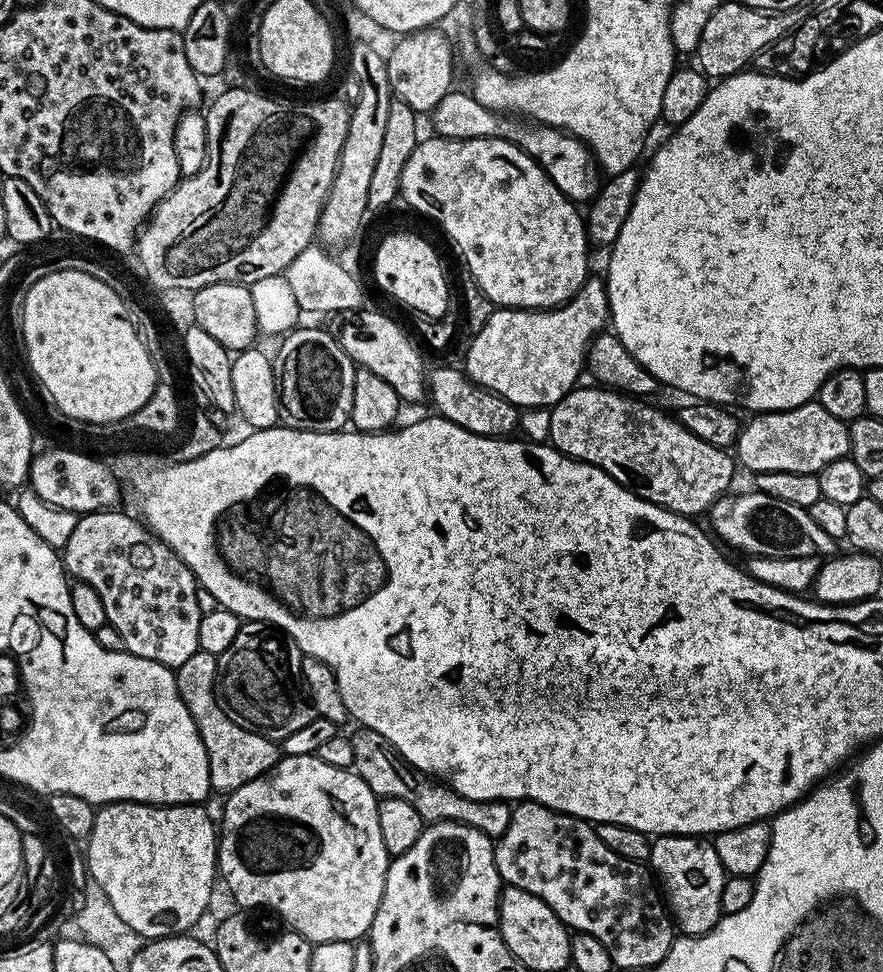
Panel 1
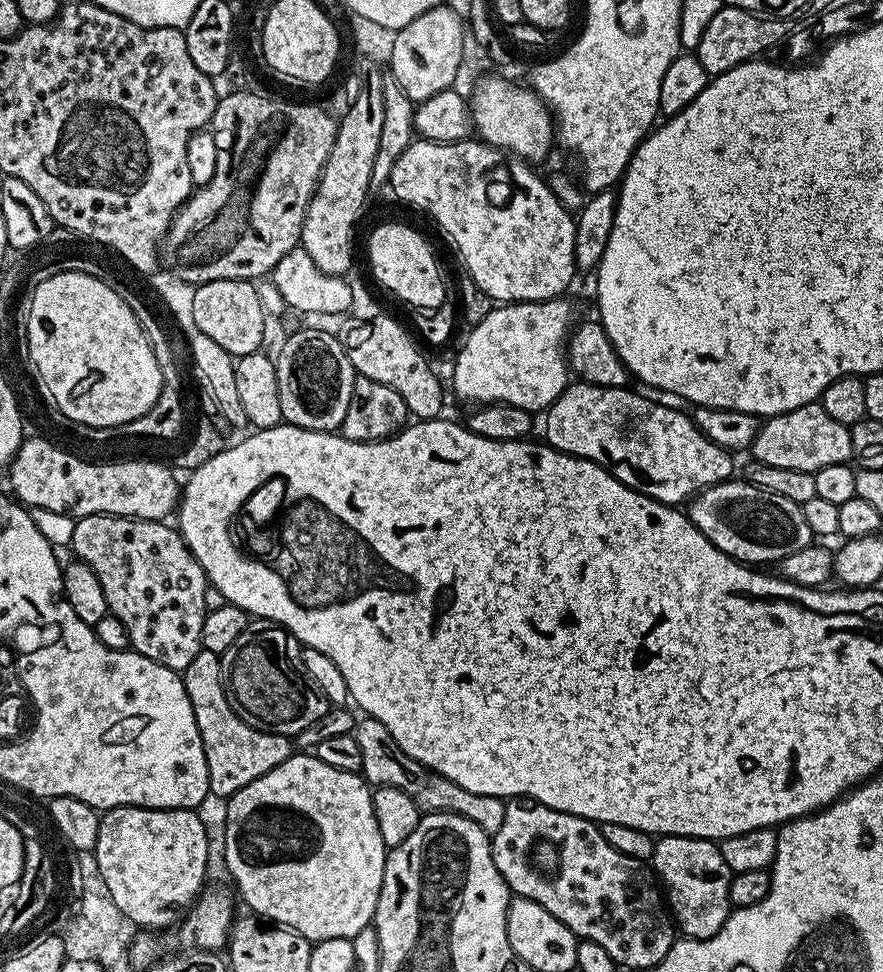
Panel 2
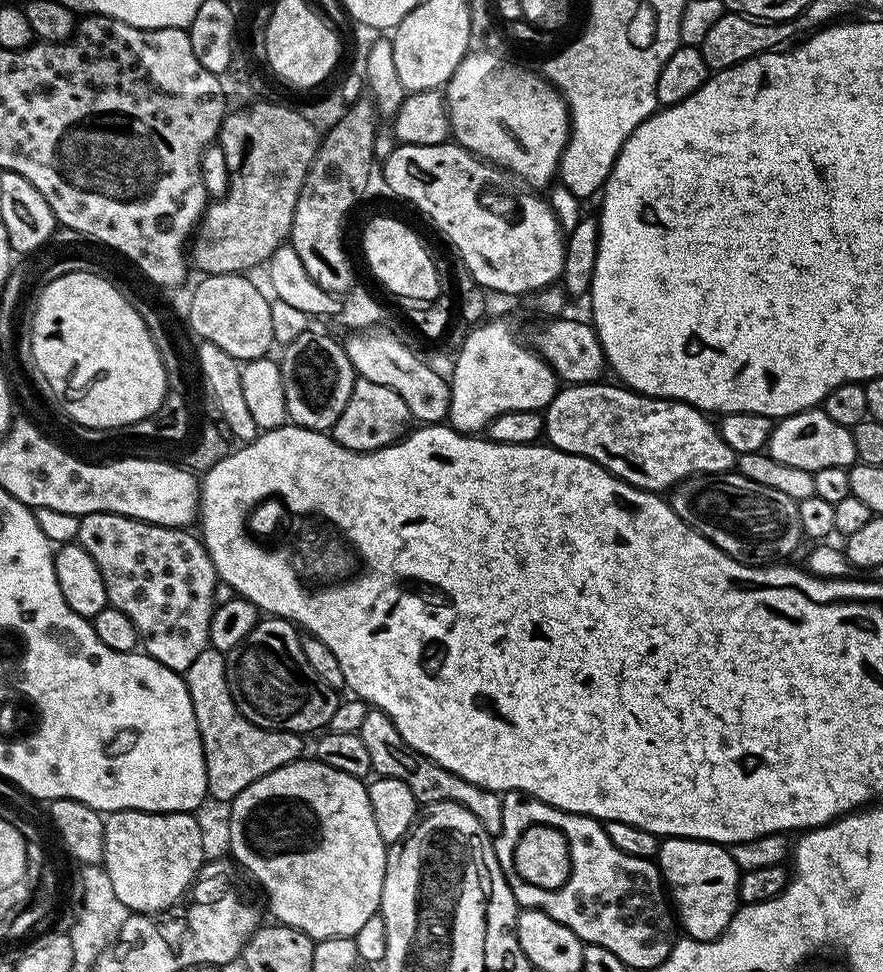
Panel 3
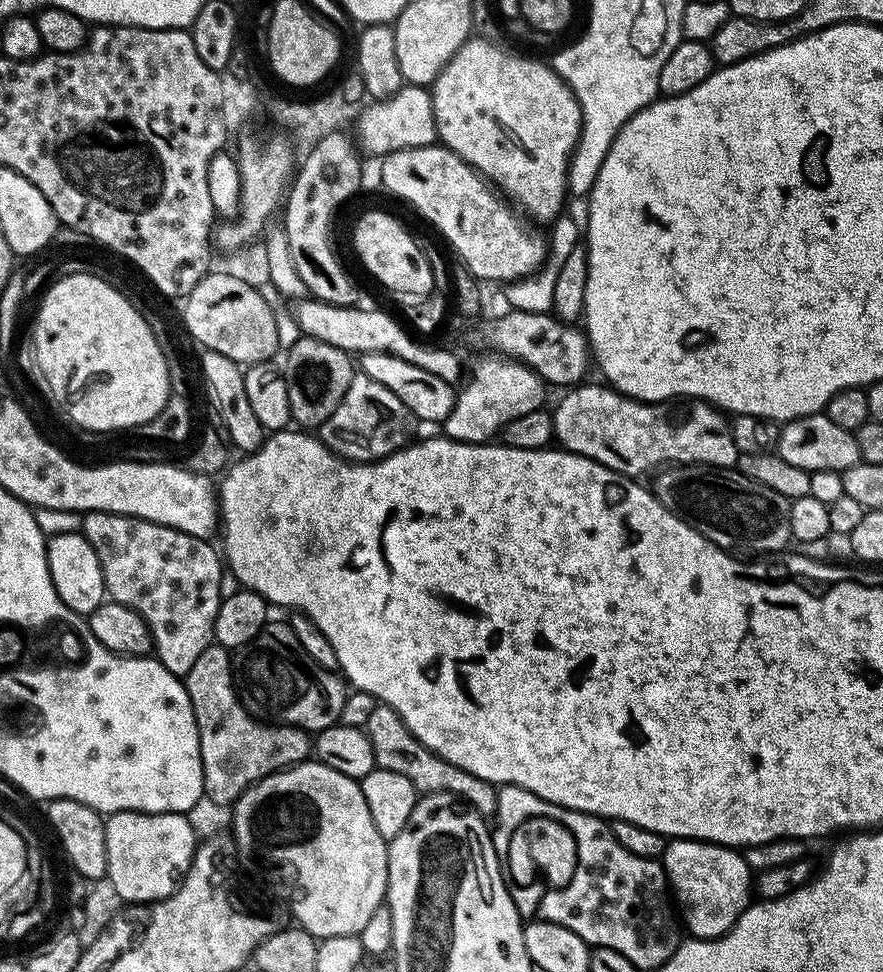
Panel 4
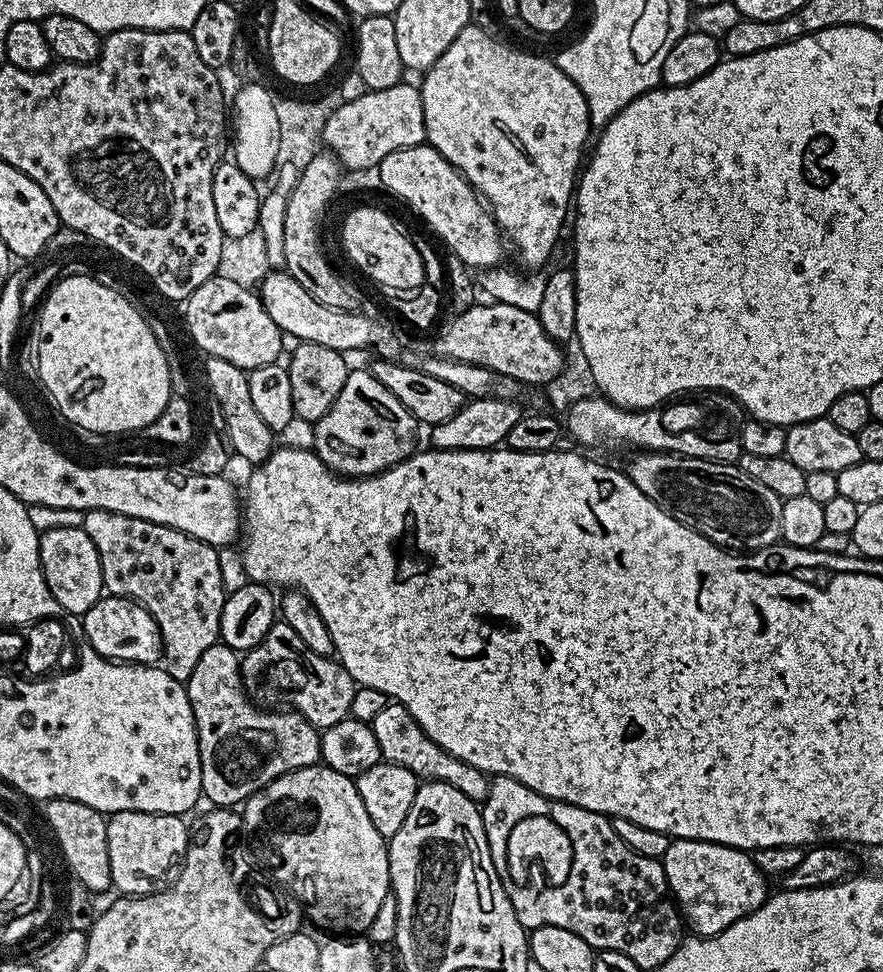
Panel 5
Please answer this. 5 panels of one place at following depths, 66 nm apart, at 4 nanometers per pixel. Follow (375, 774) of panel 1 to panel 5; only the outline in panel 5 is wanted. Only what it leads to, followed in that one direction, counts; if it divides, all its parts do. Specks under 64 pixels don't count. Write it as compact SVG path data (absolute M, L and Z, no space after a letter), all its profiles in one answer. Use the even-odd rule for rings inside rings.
M390 702L372 719L371 726L374 730L374 738L378 738L378 750L381 757L387 763L397 764L410 770L410 774L414 774L420 782L430 780L446 782L454 786L454 790L462 790L462 794L466 794L466 798L471 800L482 802L487 798L489 773L478 770L462 762L462 758L454 758L454 754L442 750L442 746L438 746L438 742L434 742L434 738L430 738L426 730L422 730L422 726L418 726L414 714L410 714L406 706Z

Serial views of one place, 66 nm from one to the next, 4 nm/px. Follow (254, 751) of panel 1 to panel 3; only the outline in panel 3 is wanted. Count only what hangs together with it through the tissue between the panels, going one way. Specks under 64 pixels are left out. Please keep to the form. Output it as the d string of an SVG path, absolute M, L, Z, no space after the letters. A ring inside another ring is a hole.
M209 646L205 652L198 654L198 658L194 658L194 663L188 667L187 672L183 673L183 678L184 685L188 687L190 702L194 706L194 718L198 722L198 730L202 738L208 796L211 799L231 802L239 792L246 790L246 786L250 786L250 782L258 782L258 778L262 778L282 766L293 764L295 760L299 760L305 755L304 744L300 741L303 739L297 733L259 728L241 714L228 689L224 656L215 648Z

